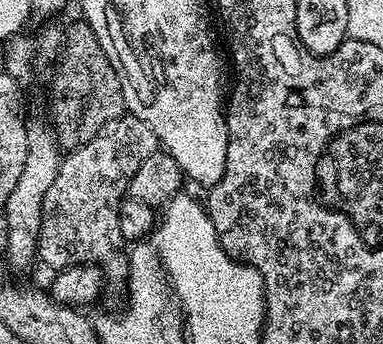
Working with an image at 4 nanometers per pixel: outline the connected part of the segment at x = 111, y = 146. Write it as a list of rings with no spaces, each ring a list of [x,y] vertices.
[[[128,114],[117,120],[107,122],[95,138],[91,138],[79,148],[64,153],[55,182],[47,189],[42,204],[42,226],[37,238],[37,256],[52,270],[69,268],[73,264],[96,264],[103,269],[106,281],[117,284],[126,279],[127,260],[117,247],[123,244],[119,230],[119,210],[122,200],[126,199],[131,178],[135,178],[135,170],[143,166],[146,158],[151,158],[159,150],[157,135],[147,122]]]

